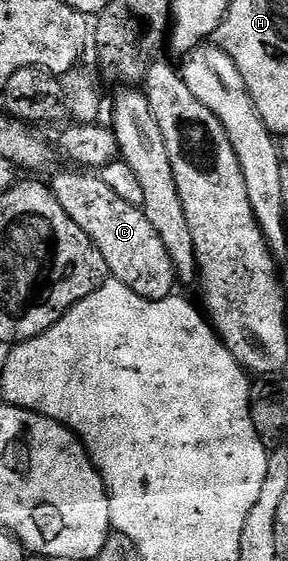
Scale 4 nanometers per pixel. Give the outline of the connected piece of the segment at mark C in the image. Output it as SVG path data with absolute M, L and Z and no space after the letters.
M66 168L63 174L58 174L54 179L49 179L48 185L50 191L56 196L56 200L60 200L60 208L64 208L64 212L68 212L68 216L72 216L72 220L76 220L76 224L80 224L80 228L84 228L84 232L90 239L94 241L94 247L100 252L100 256L104 256L104 264L106 265L109 277L115 282L124 284L128 288L132 288L132 292L136 292L136 296L144 296L148 300L164 300L171 297L175 293L176 275L174 273L174 266L170 263L170 257L166 254L166 249L162 247L162 242L156 236L156 232L152 228L152 224L148 220L148 216L142 211L141 206L133 206L128 204L126 200L120 200L120 196L116 196L116 192L112 192L112 188L108 188L108 184L104 184L101 176L94 172L79 172L74 168Z

